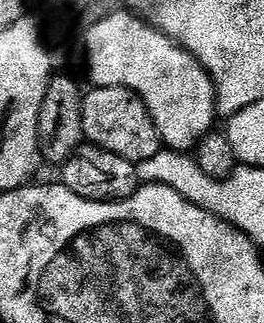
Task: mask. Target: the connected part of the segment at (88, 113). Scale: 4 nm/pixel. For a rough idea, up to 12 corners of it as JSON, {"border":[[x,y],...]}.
{"border":[[92,87],[81,126],[88,145],[138,166],[156,149],[154,121],[125,88]]}

